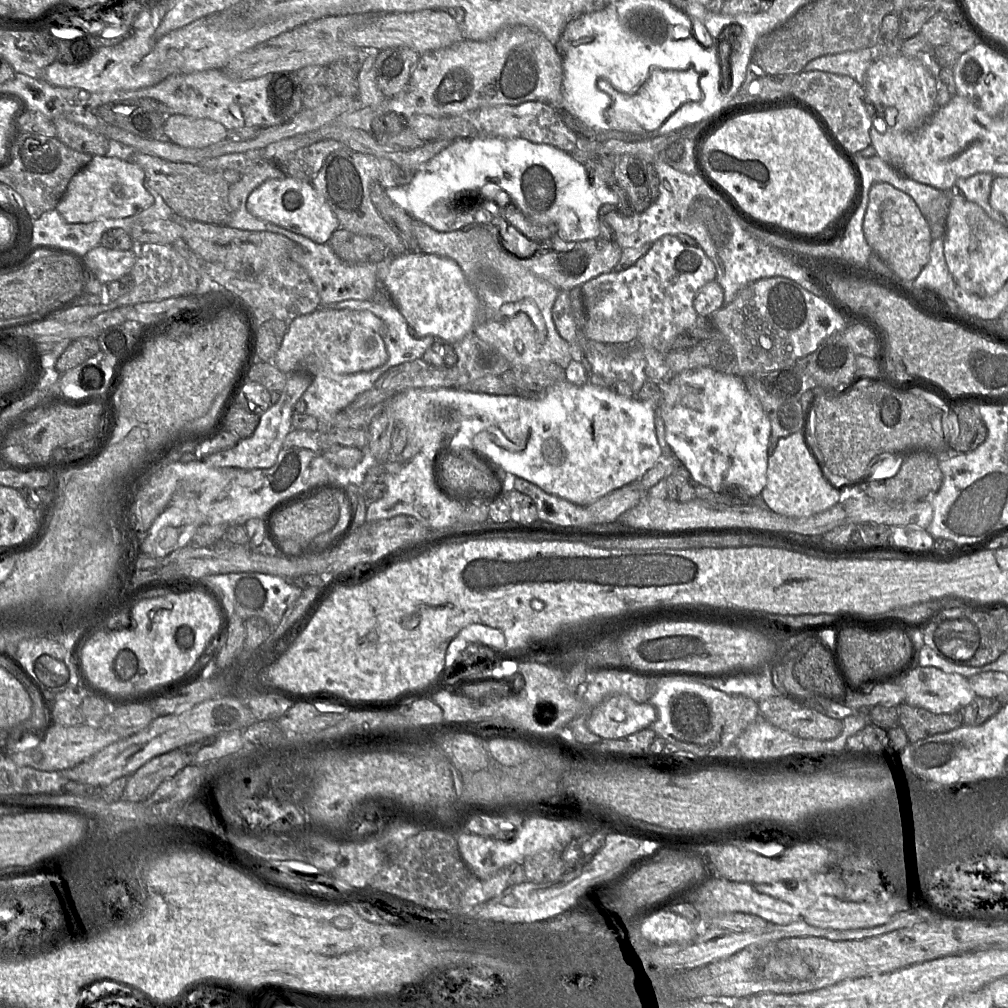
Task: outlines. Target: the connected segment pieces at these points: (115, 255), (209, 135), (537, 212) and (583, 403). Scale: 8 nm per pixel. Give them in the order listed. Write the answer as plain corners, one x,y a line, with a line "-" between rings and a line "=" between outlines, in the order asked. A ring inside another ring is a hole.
101,245
91,249
83,259
84,267
102,284
129,274
138,257
138,245
129,250
113,250
=
181,114
168,116
164,131
170,142
188,148
205,148
217,144
229,134
229,131
215,120
=
472,137
459,138
435,155
426,164
419,168
407,186
397,186
387,189
387,195
398,206
403,208
413,219
422,221
439,232
452,232
460,229
471,229
478,226
493,225
494,211
496,214
497,205
504,208
509,203
514,203
530,220
556,226
556,236
565,242
578,242
582,240
595,239
600,237
599,210
602,205
609,204
616,207
618,198
612,188
606,185
593,183
586,171
586,168
576,161
570,153
558,149
549,144
533,143
522,138
499,138
499,137
=
562,380
552,387
540,397
524,397
520,395
491,395
486,393
456,391
451,389
407,389
404,390
384,404
384,411
394,420
395,424
401,425
407,429
407,443
402,452
401,462
410,461
416,454
424,453
430,459
430,467
434,461
442,454
453,451
456,454
463,454
467,451
473,451
485,460
491,462
500,472
511,473
516,477
525,479
536,484
547,493
558,496
576,505
586,507
603,496
609,494
613,490
622,488
626,485
637,482
647,471
662,459
662,450
659,445
656,434
656,409
651,402
643,402
638,397
626,398
620,396
609,387
601,387
587,382
582,386
571,384
567,380
-
551,440
555,442
562,454
562,463
558,466
549,464
543,457
543,443

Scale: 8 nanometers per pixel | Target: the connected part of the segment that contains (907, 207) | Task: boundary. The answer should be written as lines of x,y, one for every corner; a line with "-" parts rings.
888,183
871,187
863,230
872,252
904,282
912,282
929,261
933,239
927,221
909,195

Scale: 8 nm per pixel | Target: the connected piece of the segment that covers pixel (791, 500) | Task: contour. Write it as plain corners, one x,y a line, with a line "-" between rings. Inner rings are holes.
803,432
781,438
768,457
766,486
760,499
775,513
787,517
805,517
823,512
840,500
840,491
830,486
825,473
810,452

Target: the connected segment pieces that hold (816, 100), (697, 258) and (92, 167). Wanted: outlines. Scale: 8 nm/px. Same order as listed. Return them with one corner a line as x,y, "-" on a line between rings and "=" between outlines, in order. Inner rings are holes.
817,70
801,71
794,75
792,93
823,119
839,144
852,155
871,145
871,104
867,101
863,85
851,77
=
665,235
654,242
646,255
639,259
634,265
624,270
614,270
606,274
601,274
581,286
585,308
586,321
583,330
579,330
579,338
601,342
606,344
617,343
638,343
642,346
655,349
659,352
666,353
671,351
671,345
674,339
682,332
691,328
697,321
698,314
693,306
693,301
698,291
708,282
716,280
716,268
711,259
706,255
703,249
698,247
687,246
683,244
675,235
=
95,155
70,180
56,210
68,223
91,223
98,219
127,218
151,207
154,202
147,190
143,169
131,160

